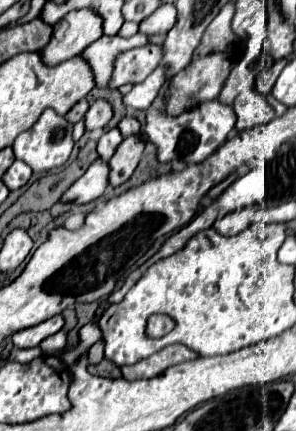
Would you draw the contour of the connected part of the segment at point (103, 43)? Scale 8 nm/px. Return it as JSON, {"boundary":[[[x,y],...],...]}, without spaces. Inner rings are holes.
{"boundary":[[[138,32],[130,38],[104,34],[102,38],[98,38],[96,44],[86,48],[80,56],[90,64],[92,74],[96,78],[96,86],[104,88],[106,82],[110,82],[110,72],[114,70],[114,60],[118,58],[118,54],[122,54],[124,50],[130,50],[130,48],[138,48],[146,42],[148,42],[148,38],[142,32]]]}

